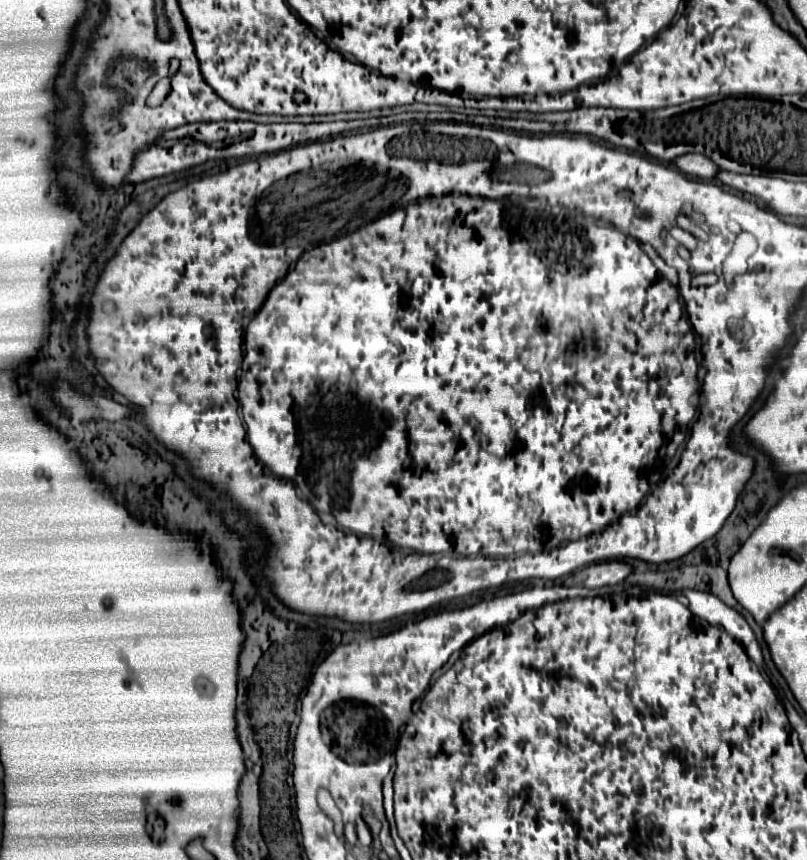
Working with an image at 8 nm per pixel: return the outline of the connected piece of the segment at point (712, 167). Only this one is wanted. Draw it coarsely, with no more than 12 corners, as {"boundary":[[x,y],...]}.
{"boundary":[[686,154],[674,160],[688,176],[714,180],[720,168],[702,154]]}

